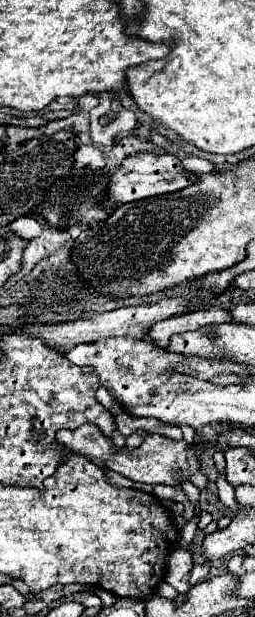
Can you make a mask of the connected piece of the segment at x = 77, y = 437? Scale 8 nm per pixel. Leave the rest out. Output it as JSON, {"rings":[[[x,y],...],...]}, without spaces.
{"rings":[[[84,424],[76,430],[60,430],[56,434],[56,442],[58,446],[66,448],[66,450],[72,450],[72,452],[78,452],[78,454],[84,454],[86,458],[90,458],[92,462],[104,466],[104,468],[110,468],[134,482],[146,482],[146,484],[176,484],[176,470],[182,472],[182,480],[192,480],[200,490],[208,484],[208,478],[204,474],[198,474],[200,472],[200,462],[194,454],[194,448],[188,448],[188,442],[186,440],[168,440],[164,436],[158,436],[158,434],[146,434],[142,444],[138,448],[120,448],[116,450],[114,442],[110,442],[110,438],[106,438],[102,432],[98,432],[98,426],[94,424]]]}

